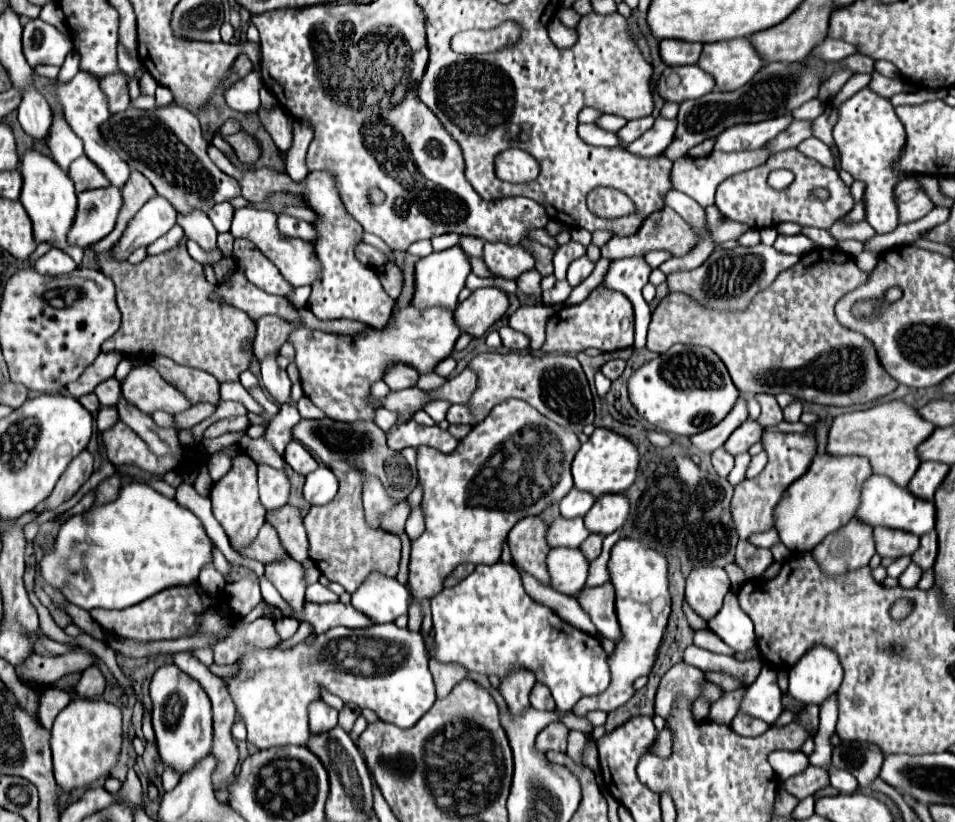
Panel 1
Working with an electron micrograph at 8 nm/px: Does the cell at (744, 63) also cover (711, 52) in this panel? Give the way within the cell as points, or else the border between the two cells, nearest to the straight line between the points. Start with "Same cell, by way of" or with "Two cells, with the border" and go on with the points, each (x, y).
Same cell, by way of (727, 64)

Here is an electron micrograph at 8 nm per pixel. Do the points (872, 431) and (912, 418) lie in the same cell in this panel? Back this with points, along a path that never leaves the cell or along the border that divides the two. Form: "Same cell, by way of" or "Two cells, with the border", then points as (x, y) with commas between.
Same cell, by way of (888, 435), (896, 426)

